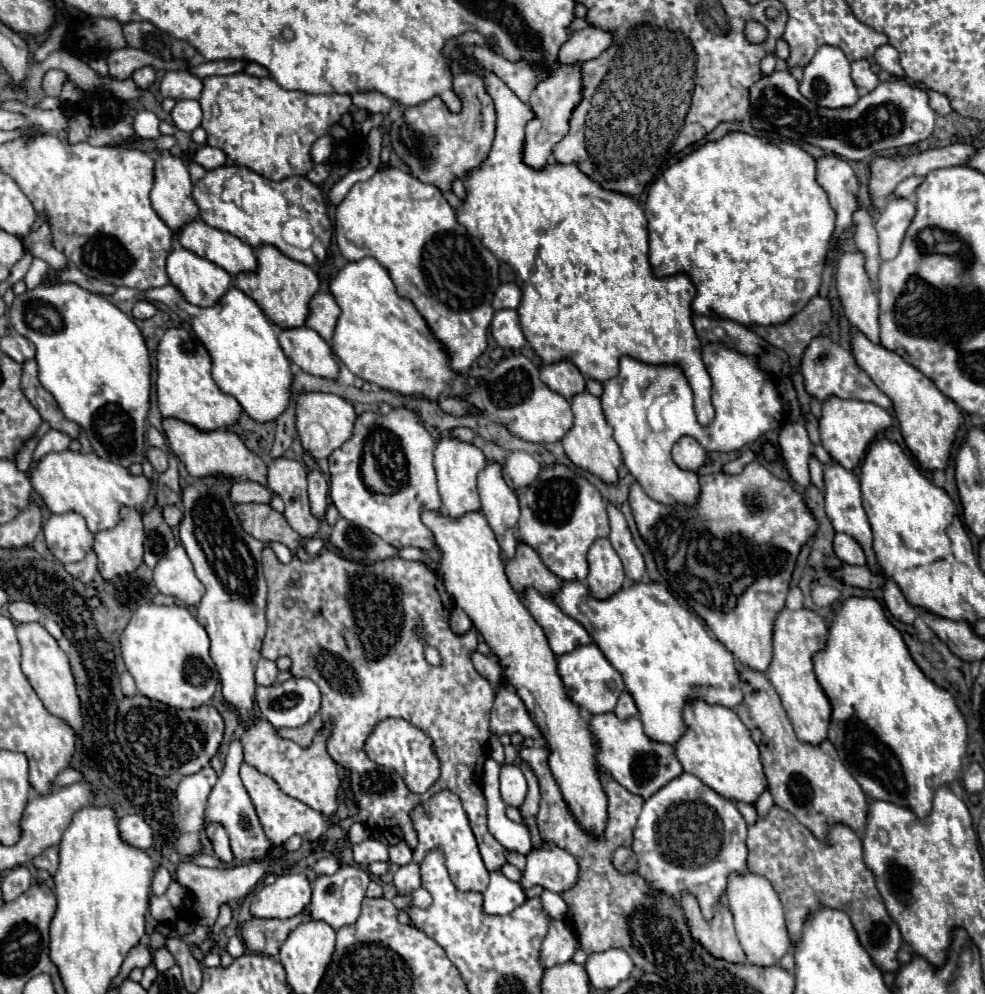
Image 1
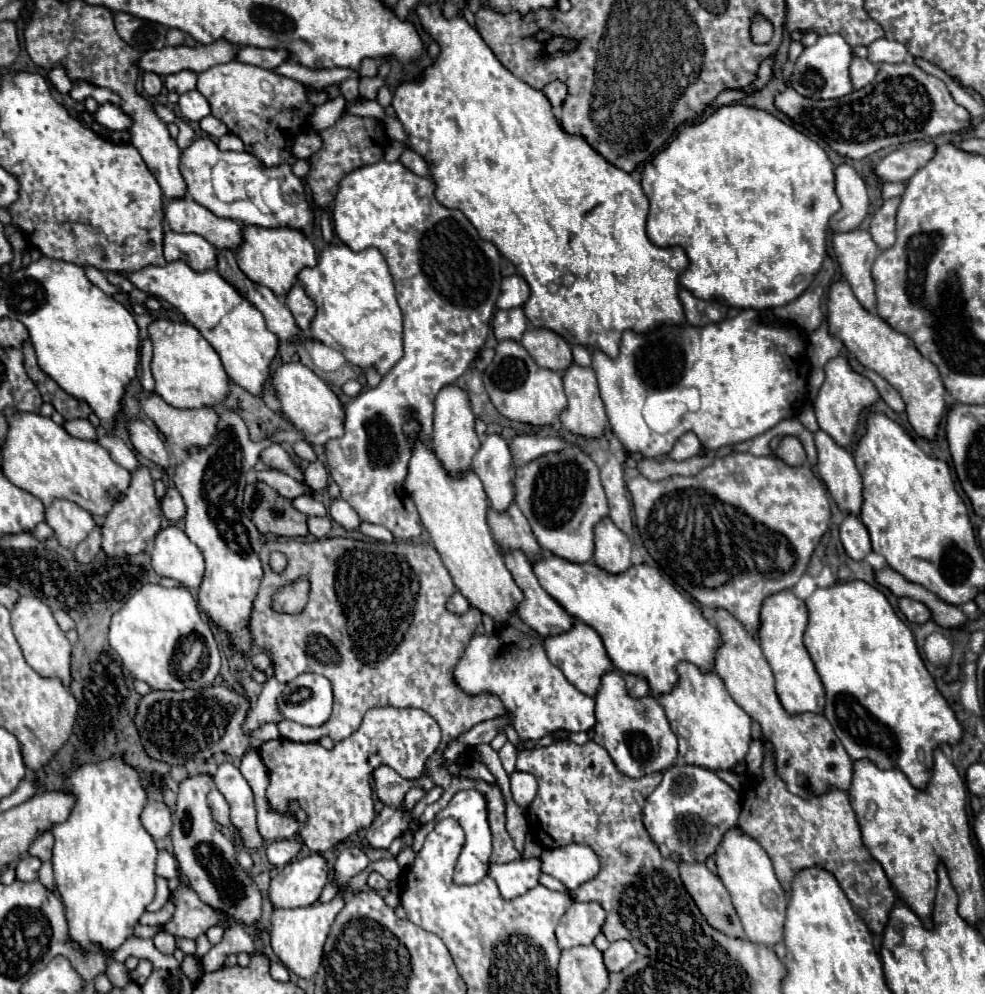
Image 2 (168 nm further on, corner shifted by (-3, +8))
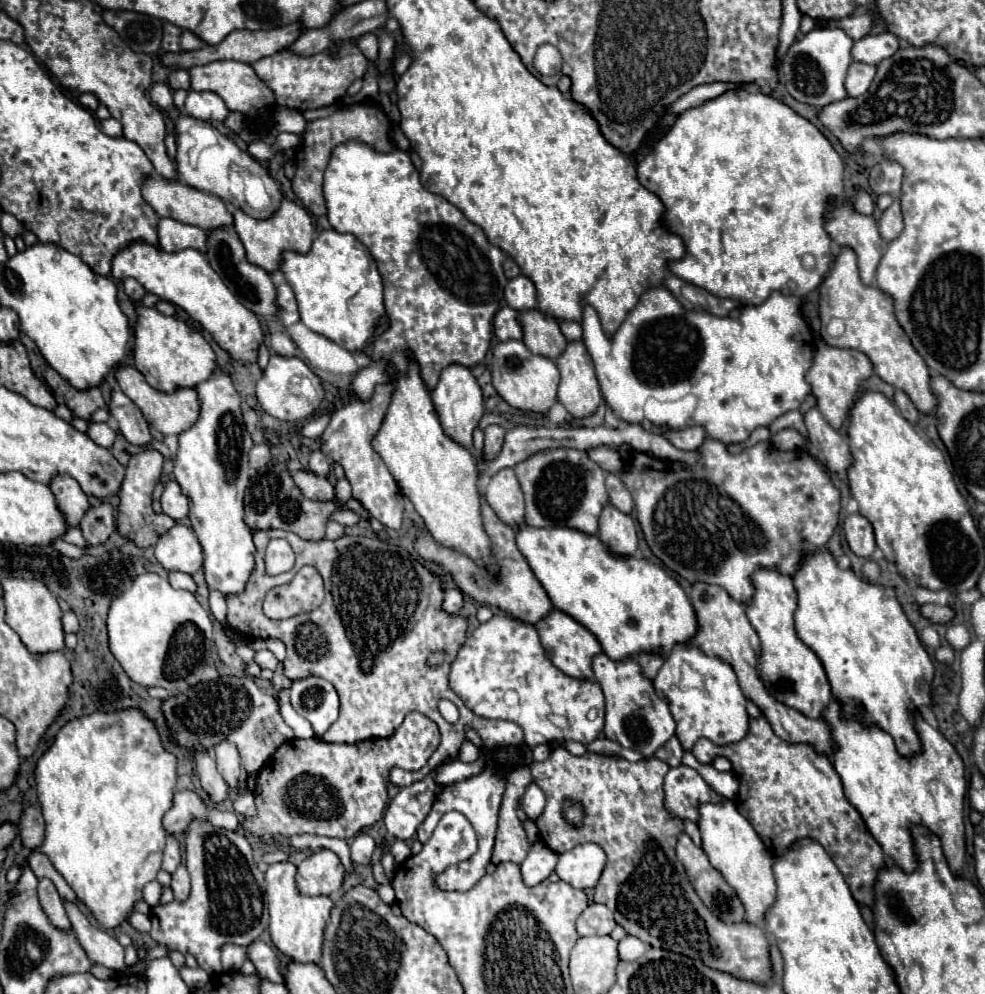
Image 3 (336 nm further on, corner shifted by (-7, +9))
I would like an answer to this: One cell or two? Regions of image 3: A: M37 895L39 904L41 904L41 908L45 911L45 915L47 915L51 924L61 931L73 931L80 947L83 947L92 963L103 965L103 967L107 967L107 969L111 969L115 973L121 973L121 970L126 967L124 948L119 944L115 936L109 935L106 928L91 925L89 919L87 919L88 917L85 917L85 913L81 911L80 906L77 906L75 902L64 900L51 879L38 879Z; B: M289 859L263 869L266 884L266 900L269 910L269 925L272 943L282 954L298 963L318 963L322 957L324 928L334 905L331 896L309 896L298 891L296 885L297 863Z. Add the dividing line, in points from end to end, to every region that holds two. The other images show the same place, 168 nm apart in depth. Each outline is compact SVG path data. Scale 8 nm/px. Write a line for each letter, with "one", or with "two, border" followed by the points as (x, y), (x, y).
A: two, border (63, 899), (62, 905), (72, 930)
B: one

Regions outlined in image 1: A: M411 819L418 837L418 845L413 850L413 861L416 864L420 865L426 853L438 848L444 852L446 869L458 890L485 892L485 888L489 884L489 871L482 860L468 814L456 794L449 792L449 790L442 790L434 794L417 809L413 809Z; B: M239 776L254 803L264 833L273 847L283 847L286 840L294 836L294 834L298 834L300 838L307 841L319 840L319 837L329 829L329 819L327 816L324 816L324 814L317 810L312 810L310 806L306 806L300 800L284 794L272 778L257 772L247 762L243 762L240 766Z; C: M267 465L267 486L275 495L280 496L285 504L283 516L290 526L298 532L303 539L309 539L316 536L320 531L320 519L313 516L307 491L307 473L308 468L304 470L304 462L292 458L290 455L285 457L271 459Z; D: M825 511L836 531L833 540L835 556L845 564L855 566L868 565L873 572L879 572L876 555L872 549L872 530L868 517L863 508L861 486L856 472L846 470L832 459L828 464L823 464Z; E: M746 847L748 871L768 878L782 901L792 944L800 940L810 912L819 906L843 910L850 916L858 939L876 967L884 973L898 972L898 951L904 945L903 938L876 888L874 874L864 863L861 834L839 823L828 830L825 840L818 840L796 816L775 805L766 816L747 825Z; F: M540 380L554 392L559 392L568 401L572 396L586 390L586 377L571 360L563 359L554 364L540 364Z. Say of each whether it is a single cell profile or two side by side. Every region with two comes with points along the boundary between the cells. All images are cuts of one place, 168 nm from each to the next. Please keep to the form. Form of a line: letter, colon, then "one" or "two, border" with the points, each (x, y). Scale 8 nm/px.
A: one
B: one
C: one
D: two, border (836, 533), (847, 533), (862, 548), (867, 564)
E: one
F: one

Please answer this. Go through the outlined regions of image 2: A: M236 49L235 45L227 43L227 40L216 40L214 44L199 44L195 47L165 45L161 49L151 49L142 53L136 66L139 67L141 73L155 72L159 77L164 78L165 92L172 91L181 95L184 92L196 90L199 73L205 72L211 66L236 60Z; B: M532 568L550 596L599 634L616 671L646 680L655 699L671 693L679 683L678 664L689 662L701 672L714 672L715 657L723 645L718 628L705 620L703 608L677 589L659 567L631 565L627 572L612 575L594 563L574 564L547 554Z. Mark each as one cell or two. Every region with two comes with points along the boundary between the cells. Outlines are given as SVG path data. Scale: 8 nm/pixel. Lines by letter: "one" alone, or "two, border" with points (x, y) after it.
A: two, border (197, 75), (190, 69), (183, 69), (174, 73), (168, 73), (163, 77)
B: one

